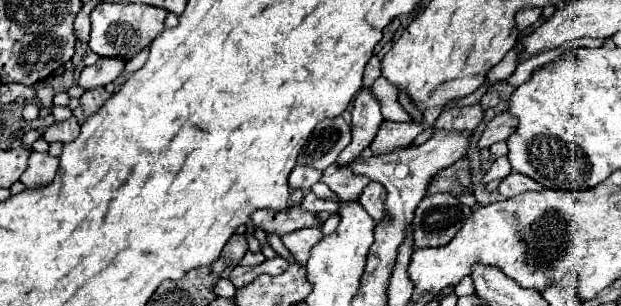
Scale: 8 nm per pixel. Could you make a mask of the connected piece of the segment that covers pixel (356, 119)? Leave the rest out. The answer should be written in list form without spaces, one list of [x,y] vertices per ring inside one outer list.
[[[363,90],[353,104],[353,120],[351,120],[353,140],[339,154],[339,158],[335,160],[335,166],[345,168],[353,164],[353,160],[357,160],[357,156],[361,156],[361,152],[371,146],[381,122],[383,122],[383,116],[381,116],[379,102],[371,96],[369,90]]]

